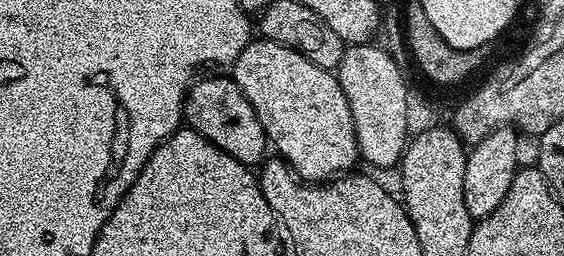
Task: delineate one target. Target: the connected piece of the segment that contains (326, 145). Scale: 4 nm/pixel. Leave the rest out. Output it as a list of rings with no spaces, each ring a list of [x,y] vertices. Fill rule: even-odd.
[[[254,37],[244,45],[240,57],[236,57],[232,64],[232,78],[256,111],[260,125],[264,127],[264,133],[269,139],[269,146],[282,154],[279,156],[299,179],[321,184],[323,181],[343,176],[349,172],[346,170],[354,162],[359,162],[352,109],[348,97],[344,97],[344,89],[340,89],[340,81],[334,71],[320,69],[320,65],[308,61],[308,57],[296,53],[296,49],[288,49],[288,45]]]

